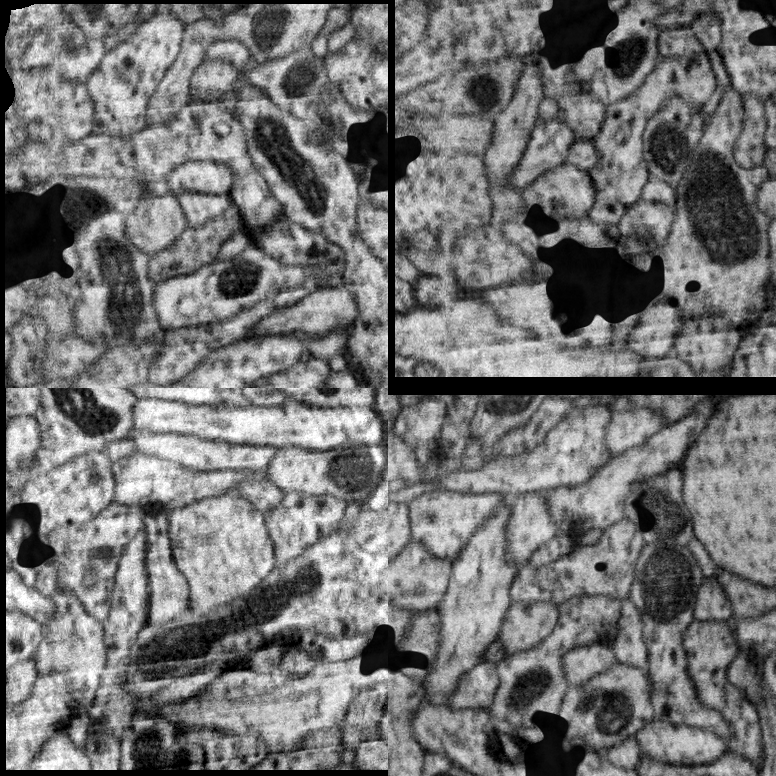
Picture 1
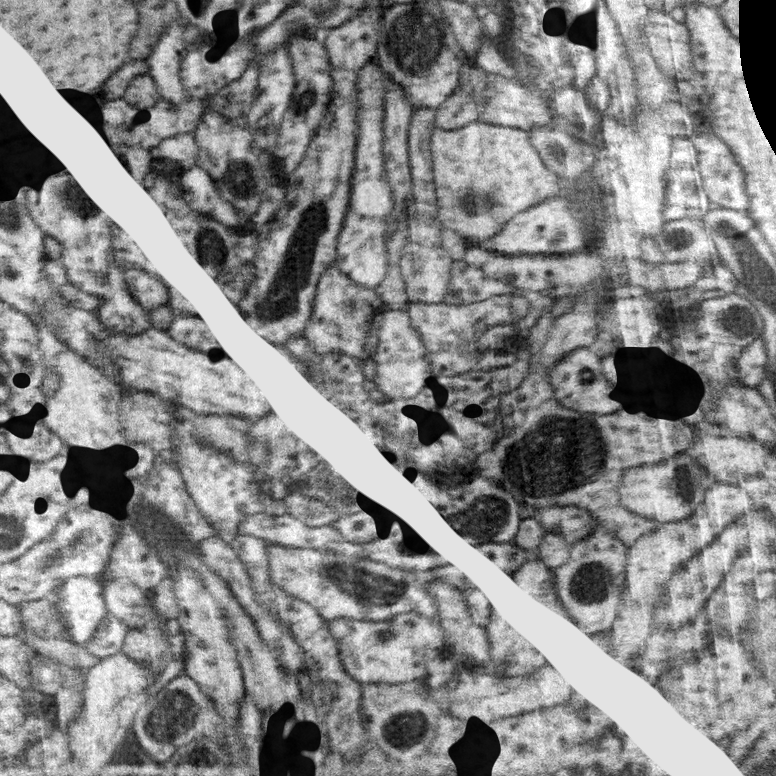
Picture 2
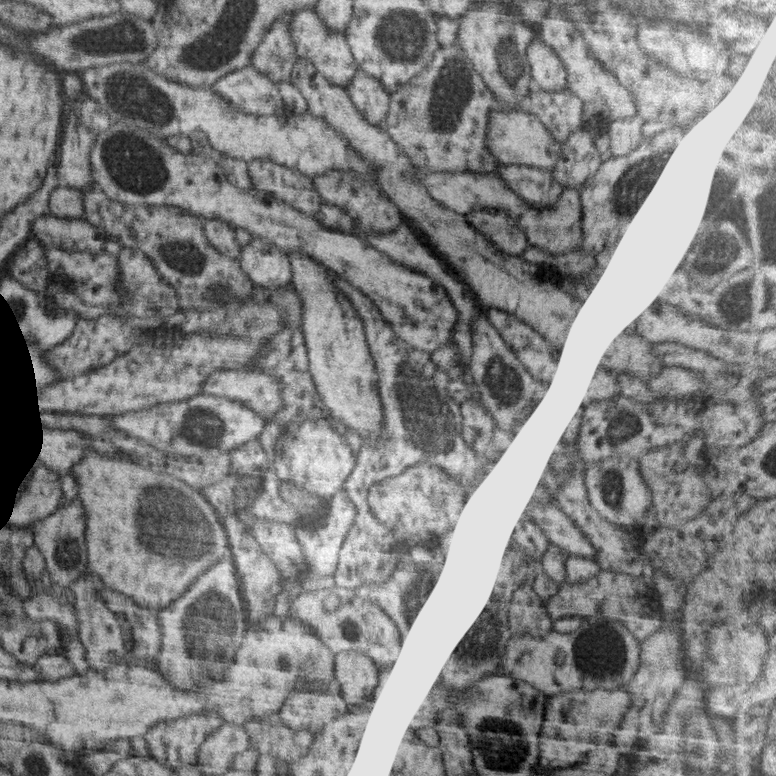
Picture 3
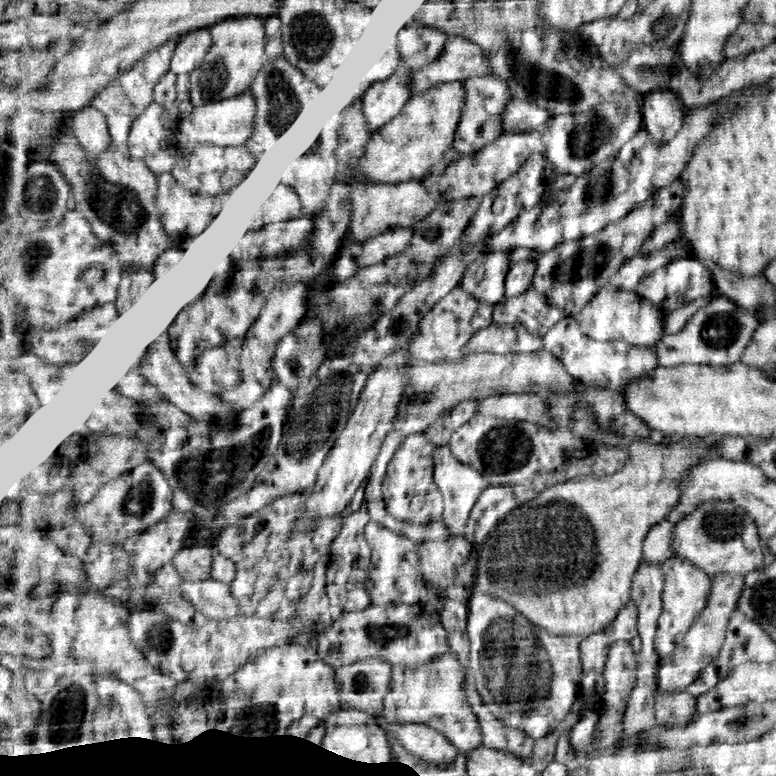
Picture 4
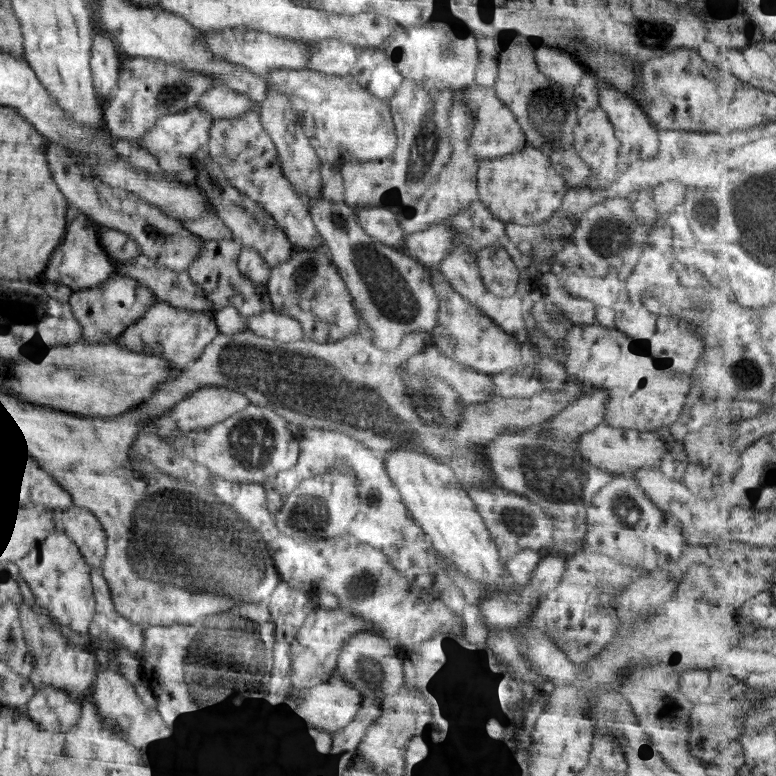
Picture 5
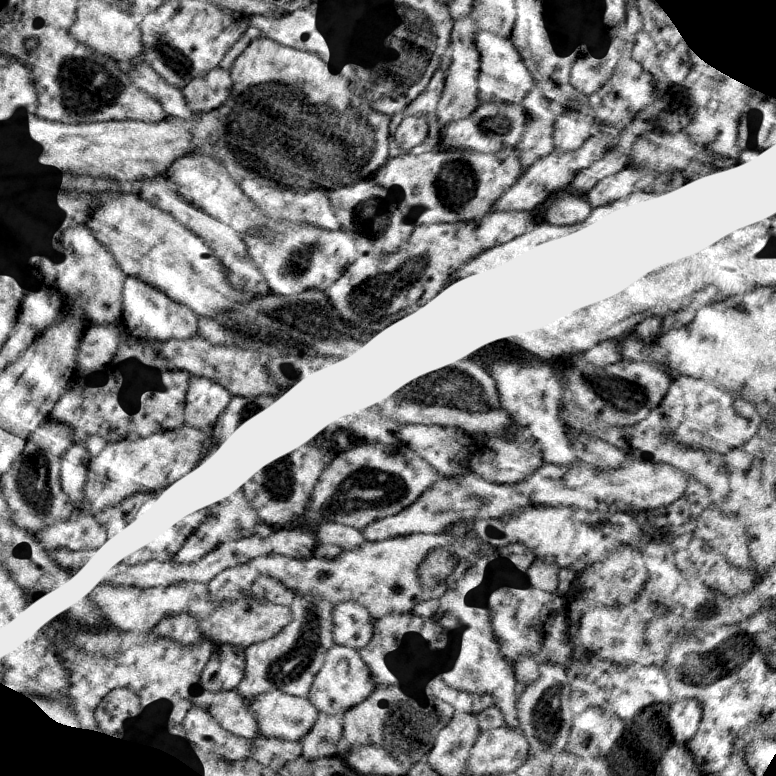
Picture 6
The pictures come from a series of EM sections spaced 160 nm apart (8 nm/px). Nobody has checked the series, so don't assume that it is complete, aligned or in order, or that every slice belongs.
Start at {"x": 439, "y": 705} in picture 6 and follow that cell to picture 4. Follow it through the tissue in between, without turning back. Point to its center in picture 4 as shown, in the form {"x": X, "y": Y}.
{"x": 238, "y": 54}

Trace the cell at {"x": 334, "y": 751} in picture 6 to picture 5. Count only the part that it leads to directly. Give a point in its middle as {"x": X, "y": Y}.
{"x": 485, "y": 70}

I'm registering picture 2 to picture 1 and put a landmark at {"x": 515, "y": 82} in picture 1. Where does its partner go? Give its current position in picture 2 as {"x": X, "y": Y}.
{"x": 399, "y": 697}

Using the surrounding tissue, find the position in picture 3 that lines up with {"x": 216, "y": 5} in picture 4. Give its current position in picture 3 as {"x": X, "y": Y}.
{"x": 520, "y": 12}

